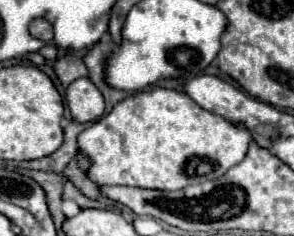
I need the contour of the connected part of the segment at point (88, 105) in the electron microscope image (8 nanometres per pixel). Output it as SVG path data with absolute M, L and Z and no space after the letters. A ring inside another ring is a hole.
M77 78L69 84L67 106L77 122L93 122L105 112L105 100L89 78Z

